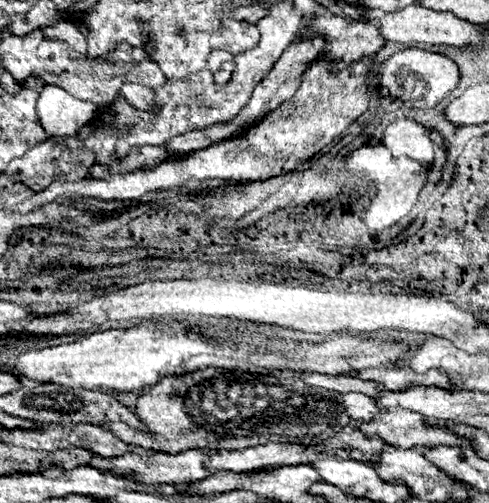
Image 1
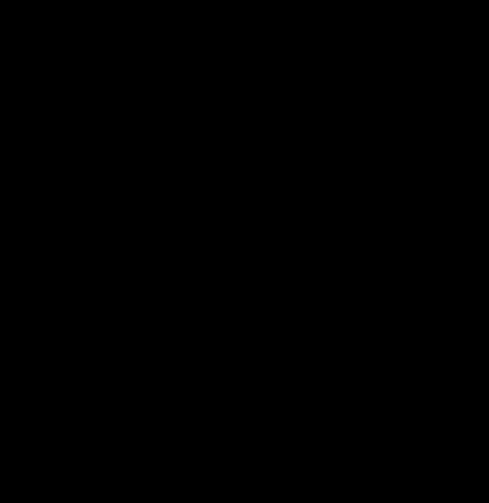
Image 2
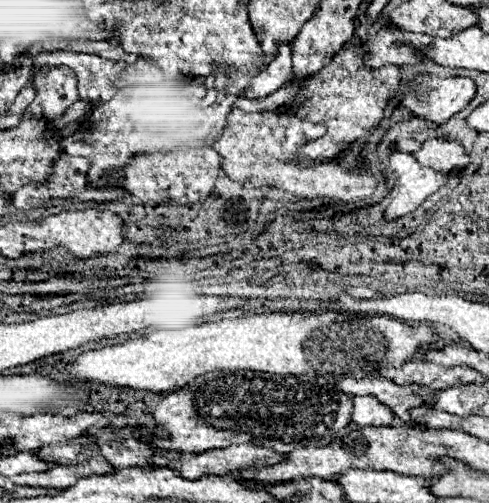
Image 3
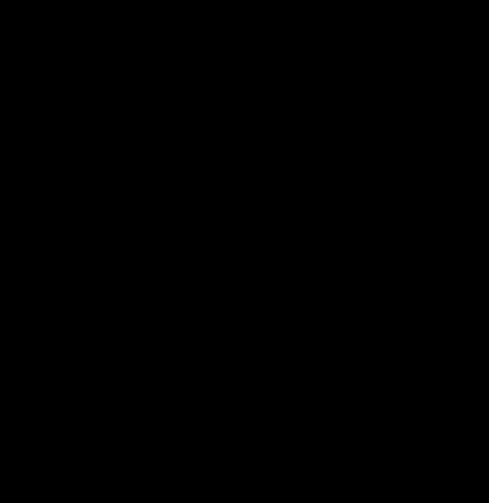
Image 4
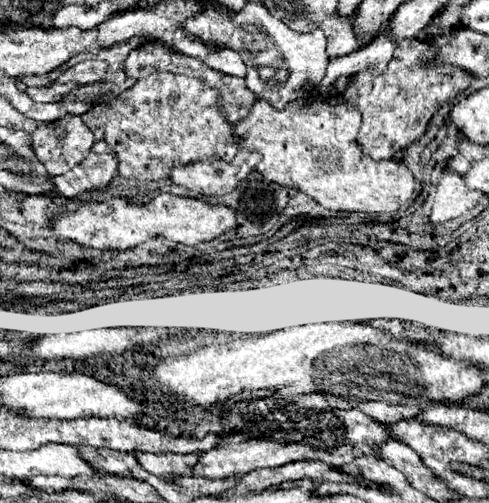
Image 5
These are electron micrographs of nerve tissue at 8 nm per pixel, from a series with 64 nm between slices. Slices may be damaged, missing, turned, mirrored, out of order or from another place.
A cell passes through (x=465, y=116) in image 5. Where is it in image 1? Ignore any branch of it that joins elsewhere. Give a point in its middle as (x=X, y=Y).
(x=410, y=74)

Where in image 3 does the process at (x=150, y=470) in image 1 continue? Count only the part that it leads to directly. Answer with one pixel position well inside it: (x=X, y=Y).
(x=215, y=462)

